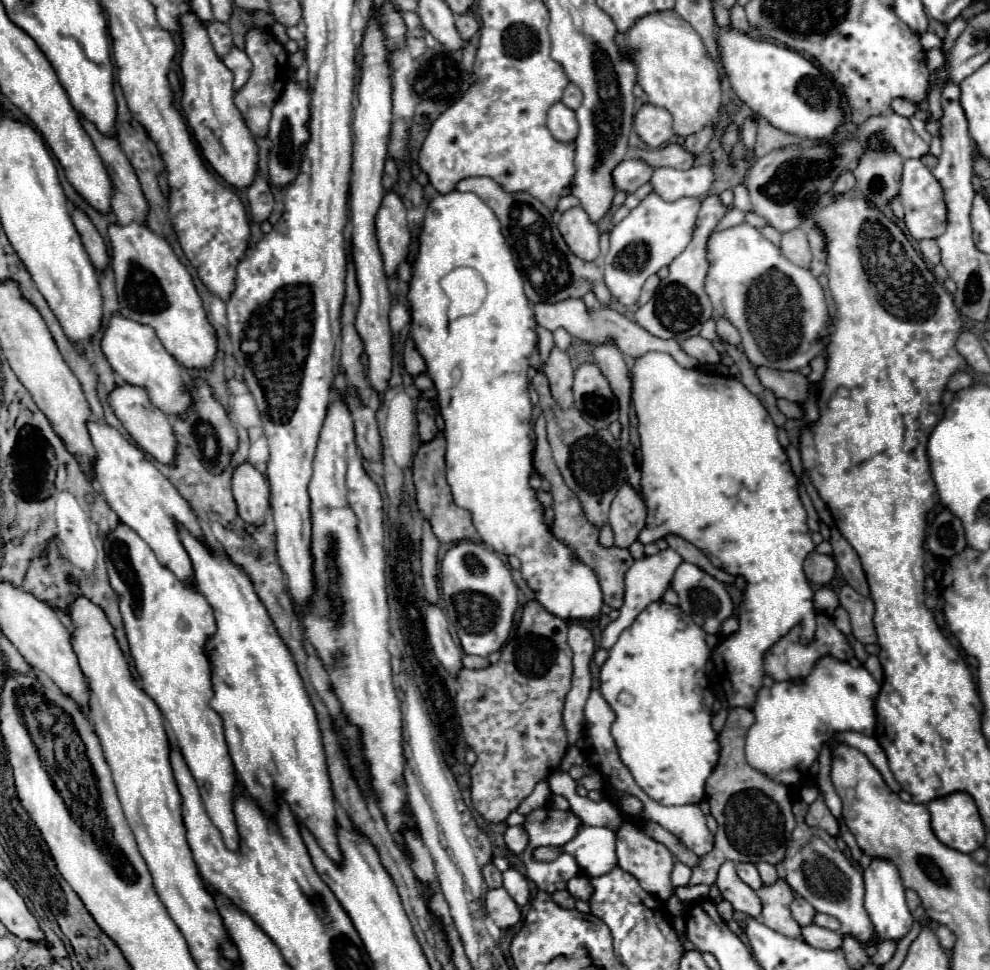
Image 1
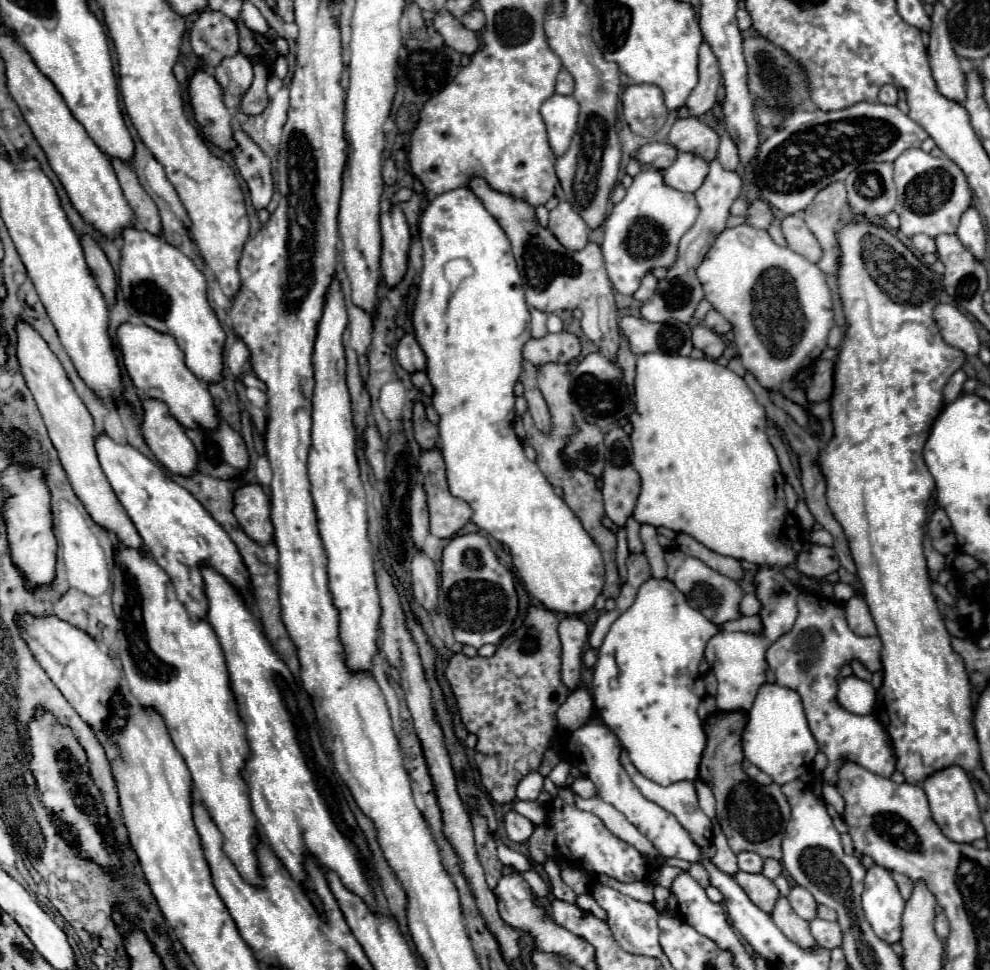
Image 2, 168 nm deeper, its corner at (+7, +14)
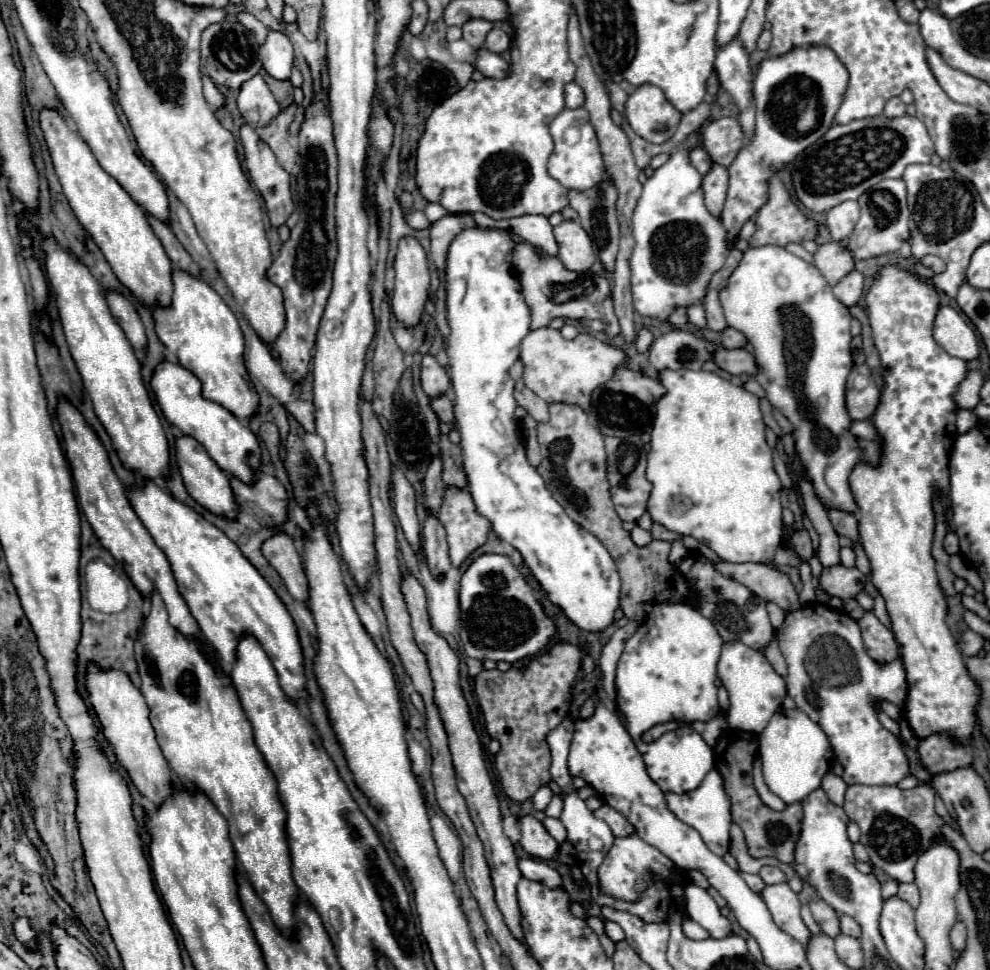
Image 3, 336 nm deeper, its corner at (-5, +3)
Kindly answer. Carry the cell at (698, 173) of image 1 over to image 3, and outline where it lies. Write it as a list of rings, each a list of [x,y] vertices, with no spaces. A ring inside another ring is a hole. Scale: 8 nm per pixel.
[[[711,165],[709,173],[703,175],[703,197],[705,197],[705,207],[709,209],[711,215],[719,217],[723,203],[725,203],[725,195],[727,195],[727,169],[719,167],[719,165]]]

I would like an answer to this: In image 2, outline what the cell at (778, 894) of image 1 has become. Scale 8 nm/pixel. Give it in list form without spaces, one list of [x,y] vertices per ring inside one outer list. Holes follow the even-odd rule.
[[[779,898],[777,900],[777,906],[773,910],[773,922],[779,926],[779,930],[789,938],[793,940],[799,948],[807,950],[807,948],[815,948],[817,942],[815,938],[811,936],[811,930],[809,930],[809,922],[803,920],[801,916],[797,916],[789,904],[787,898]]]

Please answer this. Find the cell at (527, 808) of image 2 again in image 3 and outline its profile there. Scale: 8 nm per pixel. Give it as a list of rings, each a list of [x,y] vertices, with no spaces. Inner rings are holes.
[[[545,817],[545,819],[543,819],[543,825],[545,825],[545,829],[549,831],[549,835],[551,835],[559,845],[567,839],[567,831],[565,831],[565,827],[563,827],[563,823],[561,823],[559,819]]]

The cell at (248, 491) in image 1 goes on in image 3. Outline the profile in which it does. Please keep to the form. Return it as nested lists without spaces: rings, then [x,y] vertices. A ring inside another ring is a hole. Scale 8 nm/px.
[[[279,531],[263,543],[261,551],[285,581],[289,593],[295,599],[307,601],[307,579],[303,573],[303,559],[295,547],[295,539]]]

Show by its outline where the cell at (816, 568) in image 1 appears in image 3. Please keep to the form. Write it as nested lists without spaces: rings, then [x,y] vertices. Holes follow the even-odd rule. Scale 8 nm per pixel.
[[[845,565],[825,567],[819,577],[823,591],[827,591],[827,595],[839,597],[839,599],[855,597],[865,587],[865,581],[867,581],[867,577],[857,567],[845,567]]]

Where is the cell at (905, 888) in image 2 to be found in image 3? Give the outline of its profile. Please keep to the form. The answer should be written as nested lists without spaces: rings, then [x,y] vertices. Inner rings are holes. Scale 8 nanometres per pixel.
[[[899,883],[899,893],[901,899],[905,899],[913,909],[919,905],[919,889],[915,883]]]

